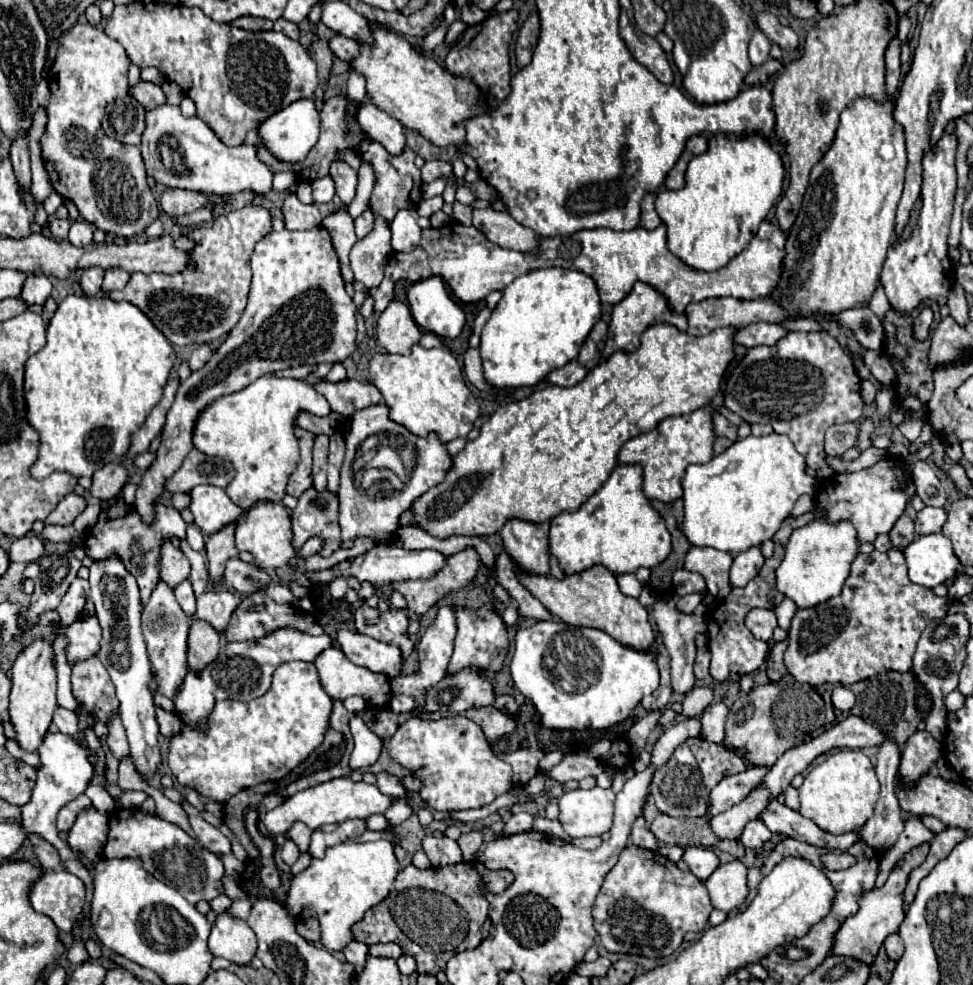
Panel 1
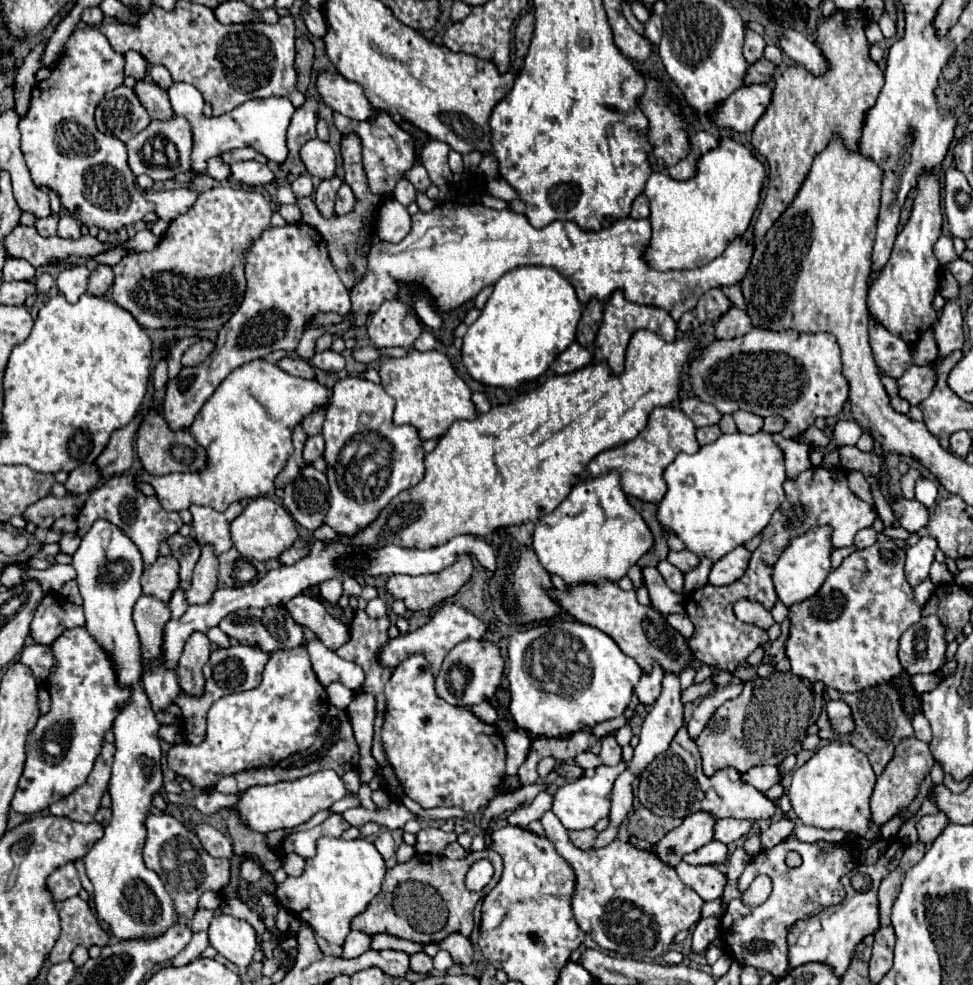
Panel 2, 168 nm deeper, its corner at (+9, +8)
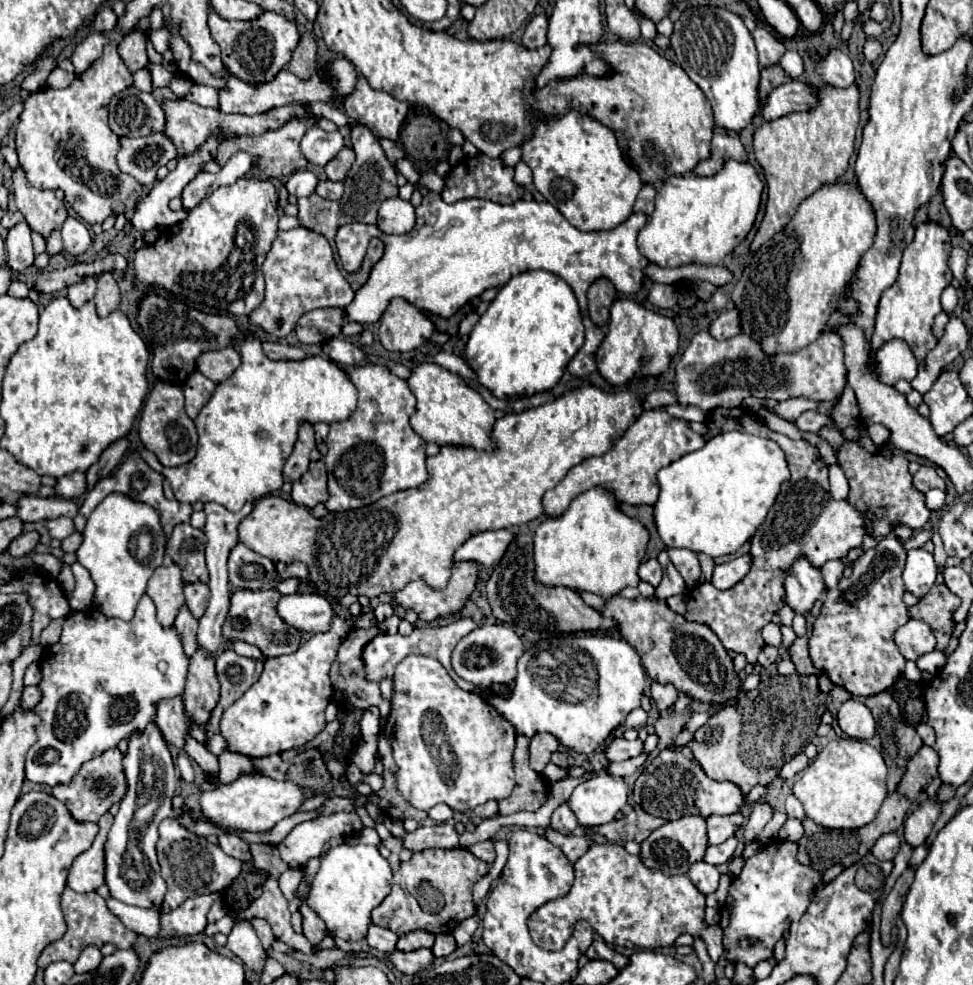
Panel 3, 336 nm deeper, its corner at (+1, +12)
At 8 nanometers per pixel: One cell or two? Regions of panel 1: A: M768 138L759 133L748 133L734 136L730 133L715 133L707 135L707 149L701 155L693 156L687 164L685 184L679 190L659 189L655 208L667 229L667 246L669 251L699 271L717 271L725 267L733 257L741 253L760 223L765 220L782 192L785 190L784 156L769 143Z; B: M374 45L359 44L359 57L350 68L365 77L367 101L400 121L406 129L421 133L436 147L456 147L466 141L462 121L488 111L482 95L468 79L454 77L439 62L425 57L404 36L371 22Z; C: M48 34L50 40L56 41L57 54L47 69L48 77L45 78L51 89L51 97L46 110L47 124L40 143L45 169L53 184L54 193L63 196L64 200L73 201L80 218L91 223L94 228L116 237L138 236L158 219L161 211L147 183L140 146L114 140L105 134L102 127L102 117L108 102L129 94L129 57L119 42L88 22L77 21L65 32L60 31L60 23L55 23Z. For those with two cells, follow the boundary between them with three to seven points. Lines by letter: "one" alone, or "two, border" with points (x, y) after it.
A: one
B: one
C: one

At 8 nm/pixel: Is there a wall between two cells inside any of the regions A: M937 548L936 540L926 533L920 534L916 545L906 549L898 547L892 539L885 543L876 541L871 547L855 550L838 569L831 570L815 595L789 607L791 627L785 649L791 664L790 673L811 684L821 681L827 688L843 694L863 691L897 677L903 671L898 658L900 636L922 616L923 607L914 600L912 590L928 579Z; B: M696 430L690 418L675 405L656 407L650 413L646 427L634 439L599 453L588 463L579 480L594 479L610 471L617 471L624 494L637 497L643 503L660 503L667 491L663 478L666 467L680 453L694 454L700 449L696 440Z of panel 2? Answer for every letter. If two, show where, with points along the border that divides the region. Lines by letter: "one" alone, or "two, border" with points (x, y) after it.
A: two, border (904, 549), (903, 572), (905, 580), (912, 588)
B: one

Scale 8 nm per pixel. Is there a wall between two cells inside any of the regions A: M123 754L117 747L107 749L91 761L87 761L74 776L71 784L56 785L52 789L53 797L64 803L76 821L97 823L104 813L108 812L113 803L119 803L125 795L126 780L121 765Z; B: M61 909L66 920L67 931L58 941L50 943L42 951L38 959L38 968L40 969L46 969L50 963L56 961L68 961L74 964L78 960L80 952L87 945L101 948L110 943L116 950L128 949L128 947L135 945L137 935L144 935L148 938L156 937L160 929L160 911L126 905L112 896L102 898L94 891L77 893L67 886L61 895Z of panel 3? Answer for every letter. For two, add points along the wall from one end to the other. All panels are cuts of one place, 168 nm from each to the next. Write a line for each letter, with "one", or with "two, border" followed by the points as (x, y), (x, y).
A: one
B: two, border (105, 898), (104, 902), (107, 908), (126, 927), (137, 934)

